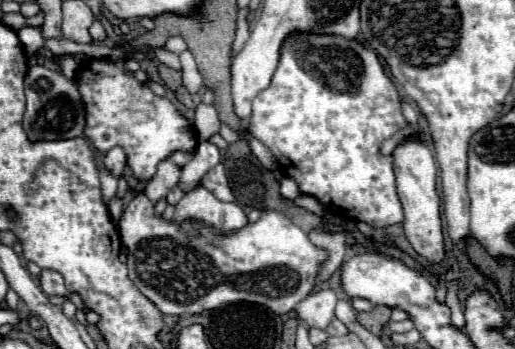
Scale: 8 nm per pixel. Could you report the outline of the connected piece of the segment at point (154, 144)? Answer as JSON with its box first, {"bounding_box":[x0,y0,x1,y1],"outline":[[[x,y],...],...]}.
{"bounding_box":[75,59,199,181],"outline":[[[83,59],[75,77],[83,103],[87,105],[85,137],[91,145],[107,153],[111,147],[121,147],[127,155],[127,165],[135,179],[151,181],[157,165],[175,151],[193,151],[199,143],[193,123],[167,97],[155,95],[147,83],[133,79],[125,69],[125,59]]]}

